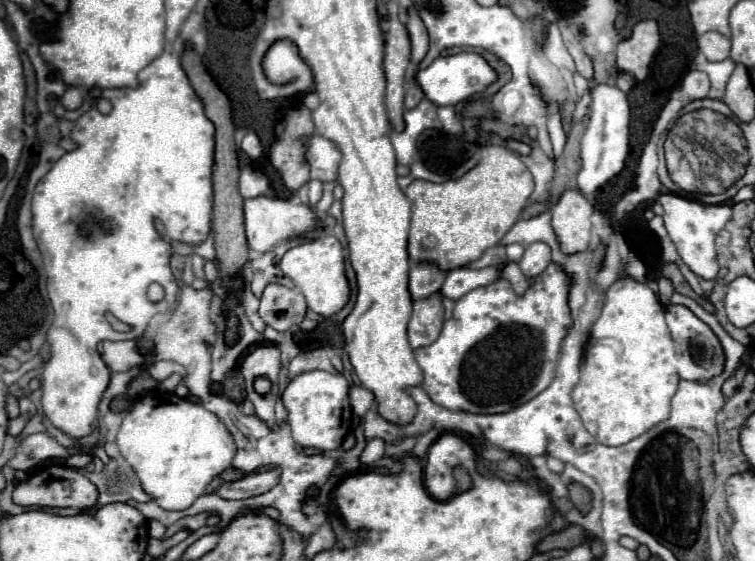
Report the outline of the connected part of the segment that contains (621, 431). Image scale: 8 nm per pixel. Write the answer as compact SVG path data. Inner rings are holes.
M631 277L615 281L607 289L599 327L593 325L581 363L581 379L573 389L573 403L587 431L599 443L617 447L665 421L669 417L669 401L679 383L675 363L677 347L657 295L645 283Z

